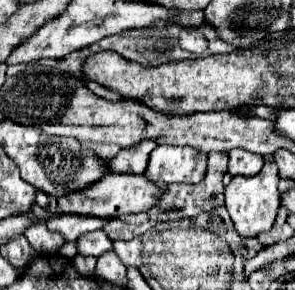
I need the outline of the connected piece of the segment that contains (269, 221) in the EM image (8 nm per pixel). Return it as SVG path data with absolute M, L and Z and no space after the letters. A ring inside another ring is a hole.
M265 162L263 170L257 176L235 176L231 184L225 188L225 208L239 236L255 238L261 232L273 228L277 208L279 208L277 182L279 182L279 172L277 172L275 162Z

